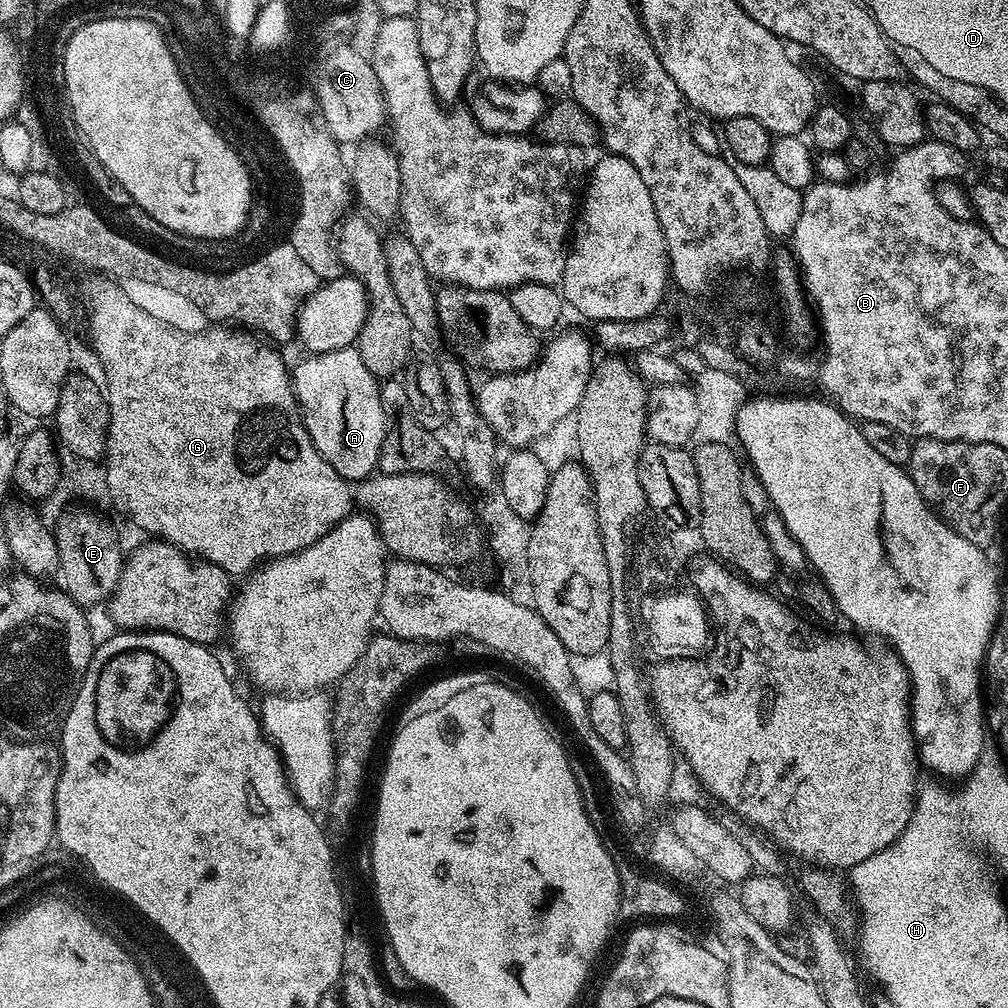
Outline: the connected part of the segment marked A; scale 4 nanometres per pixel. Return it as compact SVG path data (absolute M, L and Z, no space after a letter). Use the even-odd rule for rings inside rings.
M354 346L346 348L339 348L338 350L330 350L329 352L318 352L315 354L305 355L305 360L300 360L290 372L290 379L292 382L292 389L296 392L296 403L300 409L300 417L304 419L304 425L306 430L310 434L310 438L314 442L314 446L318 450L318 454L322 454L322 458L326 462L330 462L330 466L334 466L334 470L338 470L338 474L343 480L349 482L359 482L361 480L367 480L369 476L373 475L377 471L380 462L380 451L382 450L382 442L384 436L390 427L390 417L387 412L384 411L382 406L382 398L380 397L380 385L381 381L374 374L370 374L370 370L366 370L366 362L362 362L360 352Z

